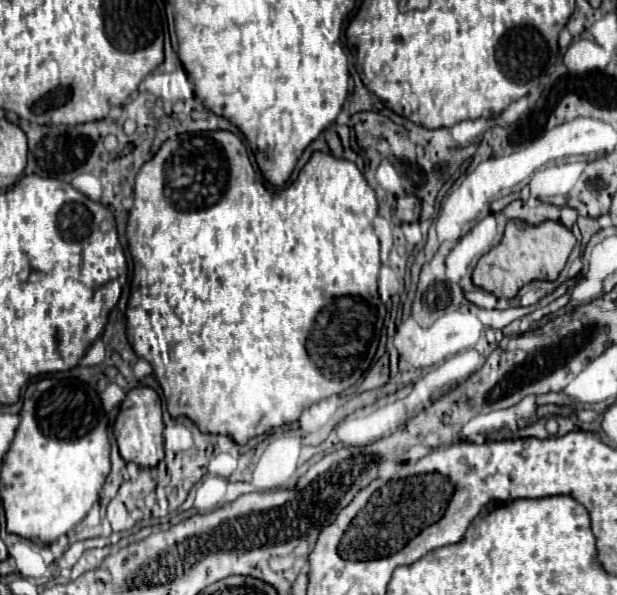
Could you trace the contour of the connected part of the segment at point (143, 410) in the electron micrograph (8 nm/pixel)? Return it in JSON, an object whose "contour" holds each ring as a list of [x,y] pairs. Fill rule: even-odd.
{"contour":[[[136,387],[132,389],[120,405],[114,435],[120,447],[120,455],[126,463],[136,463],[138,467],[156,467],[164,459],[164,423],[162,423],[162,403],[154,389]]]}

